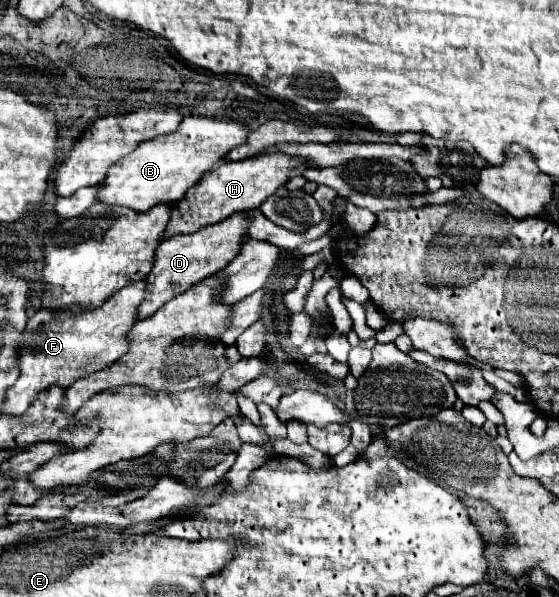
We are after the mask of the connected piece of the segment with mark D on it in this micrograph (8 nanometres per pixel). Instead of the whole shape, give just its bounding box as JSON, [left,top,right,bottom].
[140,215,248,319]

